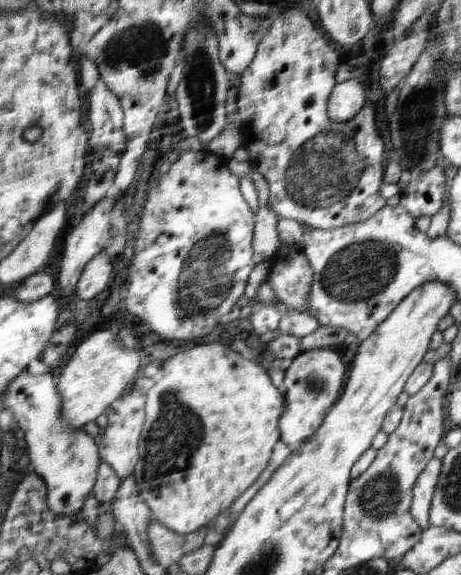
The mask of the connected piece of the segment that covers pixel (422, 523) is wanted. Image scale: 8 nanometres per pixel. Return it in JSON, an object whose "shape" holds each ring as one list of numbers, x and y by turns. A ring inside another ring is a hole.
{"shape":[[431,459,411,490,413,500,411,500,410,514,415,518,419,527,424,530,430,525,429,512,440,471,441,459]]}

